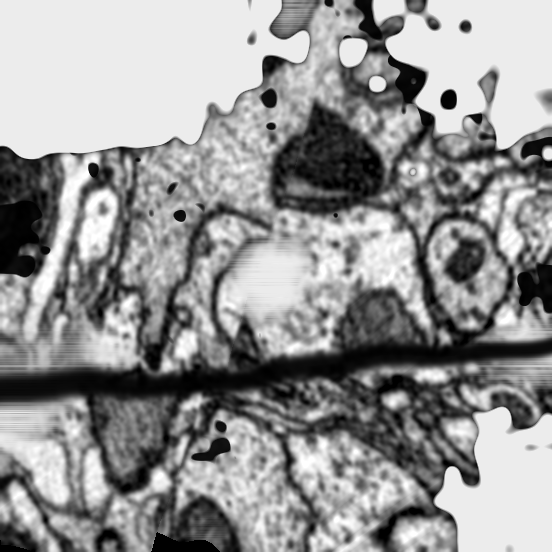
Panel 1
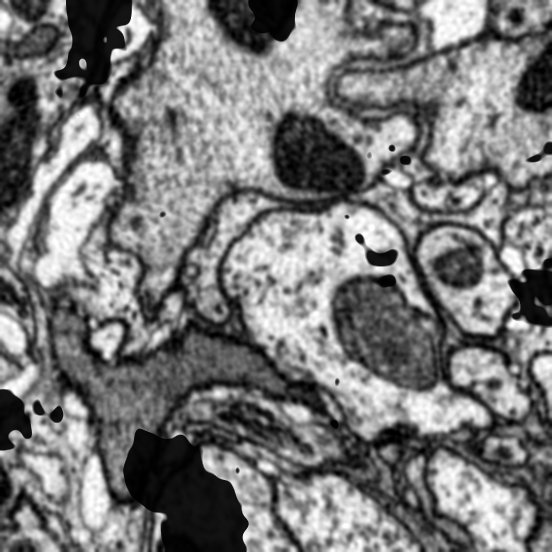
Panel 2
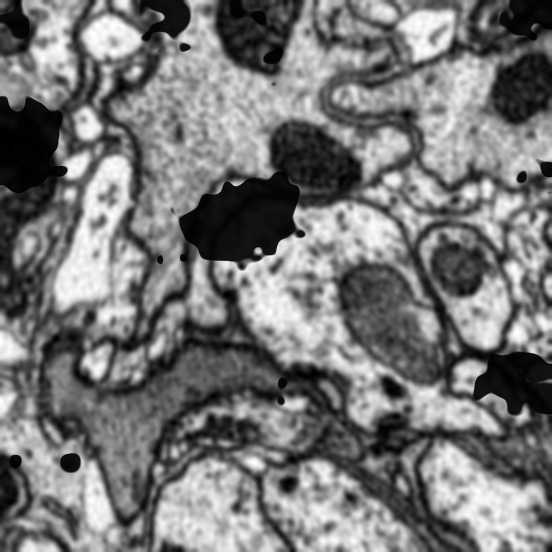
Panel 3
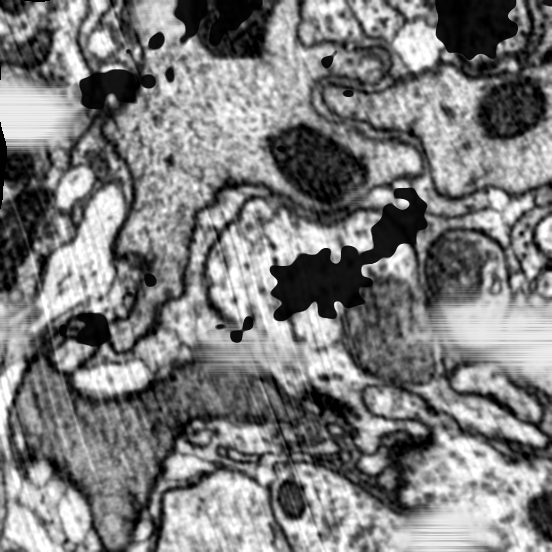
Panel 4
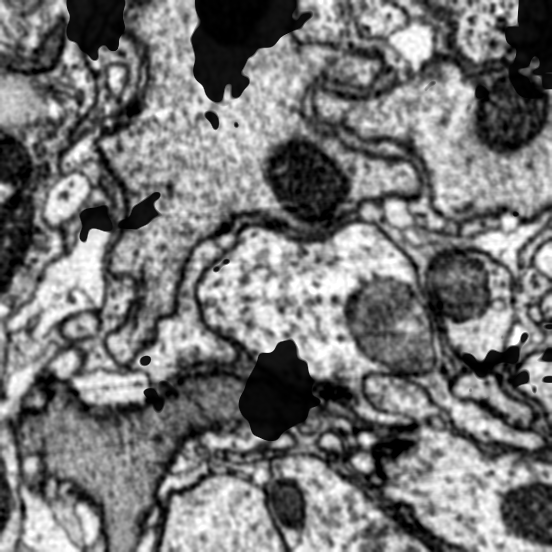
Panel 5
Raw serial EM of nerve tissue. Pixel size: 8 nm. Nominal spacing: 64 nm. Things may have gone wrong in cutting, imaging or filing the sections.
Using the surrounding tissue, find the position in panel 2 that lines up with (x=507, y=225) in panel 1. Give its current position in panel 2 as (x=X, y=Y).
(x=502, y=231)

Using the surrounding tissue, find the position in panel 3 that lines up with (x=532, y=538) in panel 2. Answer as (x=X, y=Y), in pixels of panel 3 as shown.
(x=539, y=538)

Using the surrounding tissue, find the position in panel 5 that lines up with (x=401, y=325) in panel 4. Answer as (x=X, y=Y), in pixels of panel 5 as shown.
(x=406, y=319)

